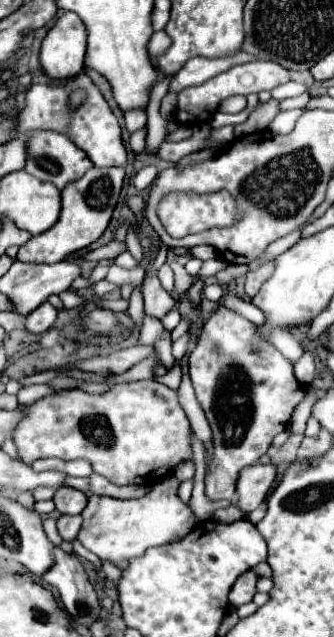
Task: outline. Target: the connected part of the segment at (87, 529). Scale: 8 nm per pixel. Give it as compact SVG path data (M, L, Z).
M164 478L146 496L136 500L118 500L94 494L82 512L84 522L76 538L84 548L102 560L114 562L118 568L124 568L130 558L142 556L148 548L178 542L182 536L192 532L198 520L190 506L176 496L176 488L178 482L174 478Z

